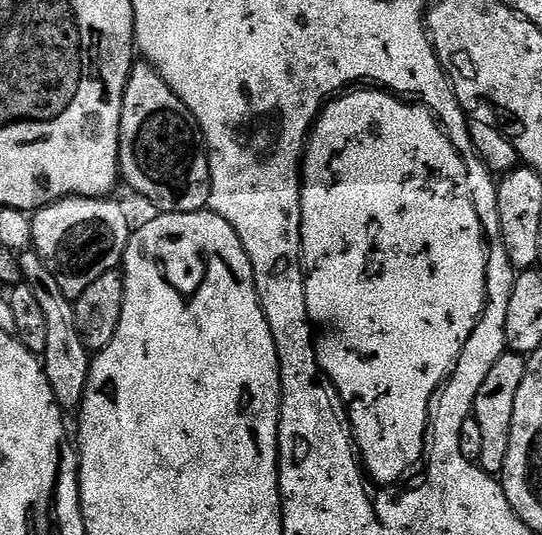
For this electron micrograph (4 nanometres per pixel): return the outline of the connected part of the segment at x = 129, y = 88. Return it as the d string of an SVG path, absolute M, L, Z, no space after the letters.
M145 62L135 63L124 90L120 114L118 139L118 171L124 184L139 192L162 212L201 212L210 203L210 157L206 155L206 142L194 116L176 98L176 94L160 78L155 68Z

